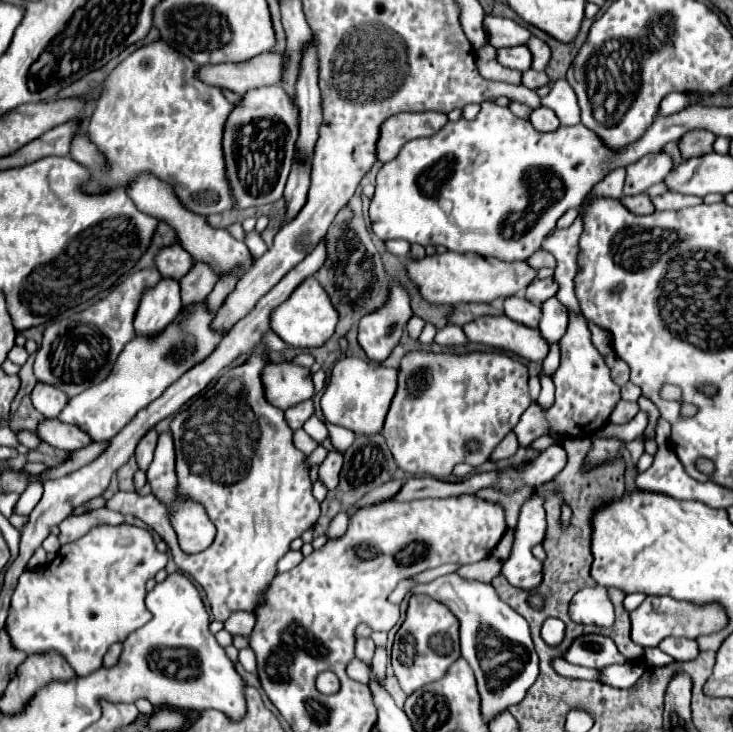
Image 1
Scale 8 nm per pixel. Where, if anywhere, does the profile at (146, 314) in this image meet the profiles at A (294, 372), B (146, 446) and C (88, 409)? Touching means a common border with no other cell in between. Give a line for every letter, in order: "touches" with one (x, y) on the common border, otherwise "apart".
A: apart
B: apart
C: touches (155, 333)

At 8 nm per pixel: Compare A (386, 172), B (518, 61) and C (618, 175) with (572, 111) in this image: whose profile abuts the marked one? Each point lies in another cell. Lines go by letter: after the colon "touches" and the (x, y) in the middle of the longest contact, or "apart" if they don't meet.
A: touches (569, 125)
B: apart
C: apart

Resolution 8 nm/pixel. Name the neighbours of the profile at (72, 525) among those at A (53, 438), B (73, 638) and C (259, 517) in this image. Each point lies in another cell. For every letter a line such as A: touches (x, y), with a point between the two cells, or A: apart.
A: apart
B: touches (78, 538)
C: touches (119, 512)

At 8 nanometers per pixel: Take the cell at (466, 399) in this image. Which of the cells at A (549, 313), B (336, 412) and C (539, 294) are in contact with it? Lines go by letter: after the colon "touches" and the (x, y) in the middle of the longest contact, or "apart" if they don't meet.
A: apart
B: touches (391, 401)
C: apart

